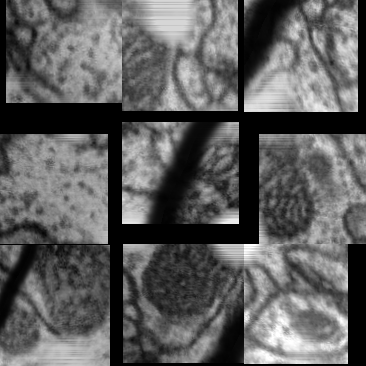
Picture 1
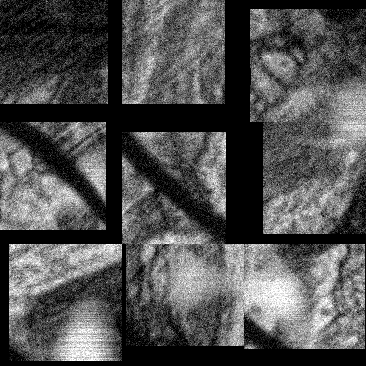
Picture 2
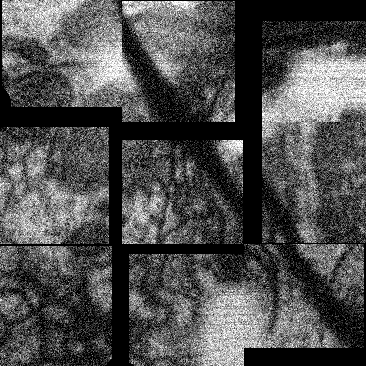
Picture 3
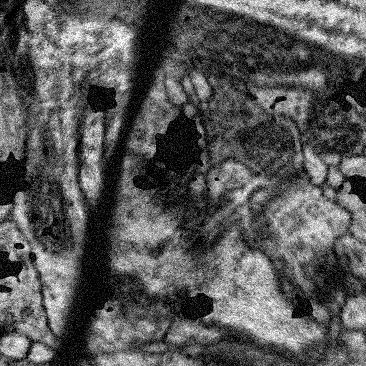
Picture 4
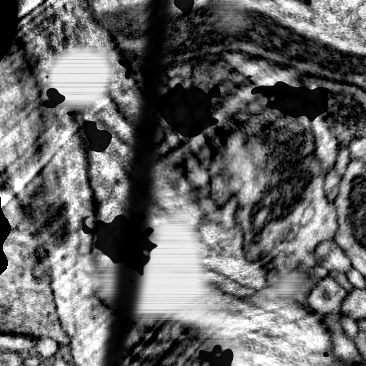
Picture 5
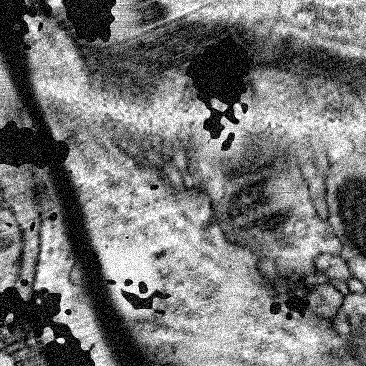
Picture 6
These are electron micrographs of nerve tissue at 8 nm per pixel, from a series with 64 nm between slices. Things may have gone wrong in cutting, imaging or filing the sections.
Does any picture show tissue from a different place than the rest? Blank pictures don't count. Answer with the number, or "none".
1

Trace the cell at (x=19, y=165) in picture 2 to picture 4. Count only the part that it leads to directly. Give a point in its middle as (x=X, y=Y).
(x=316, y=170)

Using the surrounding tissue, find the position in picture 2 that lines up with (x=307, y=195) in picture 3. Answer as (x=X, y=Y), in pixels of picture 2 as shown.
(x=155, y=61)

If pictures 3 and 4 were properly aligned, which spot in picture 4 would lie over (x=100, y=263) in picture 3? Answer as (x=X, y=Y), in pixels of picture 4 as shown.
(x=252, y=255)

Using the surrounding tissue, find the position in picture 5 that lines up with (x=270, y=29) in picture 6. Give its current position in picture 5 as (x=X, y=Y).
(x=227, y=4)

